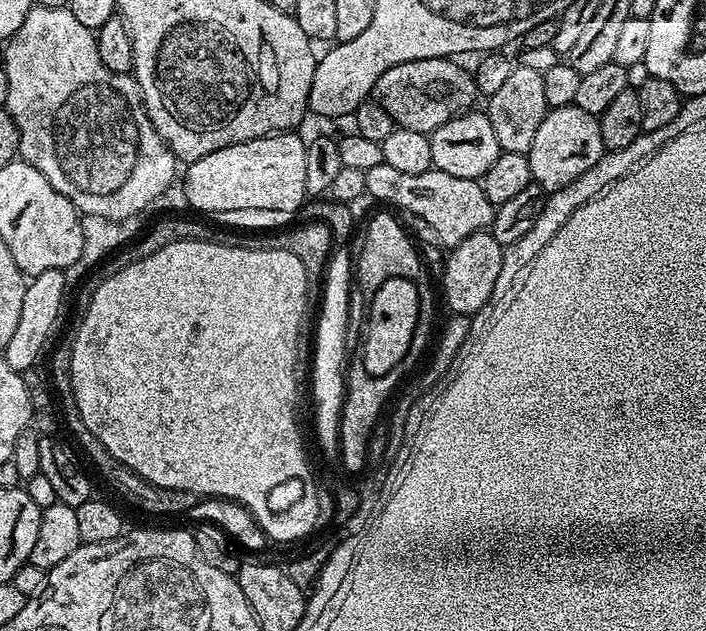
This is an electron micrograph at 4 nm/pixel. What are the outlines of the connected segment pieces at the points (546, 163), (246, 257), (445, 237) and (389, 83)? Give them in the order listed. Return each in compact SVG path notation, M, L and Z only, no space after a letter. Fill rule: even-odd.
M574 103L561 108L549 108L526 155L534 183L545 193L550 193L562 190L562 186L570 186L570 182L574 182L578 174L590 170L590 166L594 166L594 162L598 162L605 151L599 119L586 114L586 110Z
M201 240L170 242L170 246L162 246L162 250L150 254L150 258L142 258L142 262L130 262L126 270L118 270L118 274L107 276L102 286L98 286L98 290L87 297L88 309L76 328L76 337L70 340L70 394L78 406L78 414L86 430L90 430L90 434L94 434L94 438L98 438L98 442L102 442L102 446L106 446L106 450L118 458L118 462L154 486L195 492L200 498L224 496L220 498L243 506L251 519L256 519L264 527L270 539L302 539L320 516L320 496L316 493L314 472L304 457L304 440L296 425L296 351L300 348L300 326L308 306L308 291L310 285L304 264L286 250L250 250ZM291 476L304 476L308 481L304 483L291 510L276 512L270 503L274 486L280 484L280 480L289 480Z
M382 163L366 172L366 193L369 197L373 196L380 206L401 208L402 211L425 220L448 250L459 246L466 238L470 238L470 234L492 227L494 206L490 198L486 198L479 180L454 178L454 174L435 170L426 174L401 174L394 170L394 166Z
M439 56L425 60L411 60L401 64L388 64L385 72L376 80L370 92L386 114L390 114L393 125L406 130L432 133L435 128L469 111L478 100L476 82L471 71L456 65L452 58Z

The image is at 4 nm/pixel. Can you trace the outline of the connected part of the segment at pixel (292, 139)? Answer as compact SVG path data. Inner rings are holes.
M295 131L219 148L191 161L187 168L184 200L196 211L193 213L228 216L227 223L240 230L276 230L291 225L292 215L303 209L308 196L306 143Z

